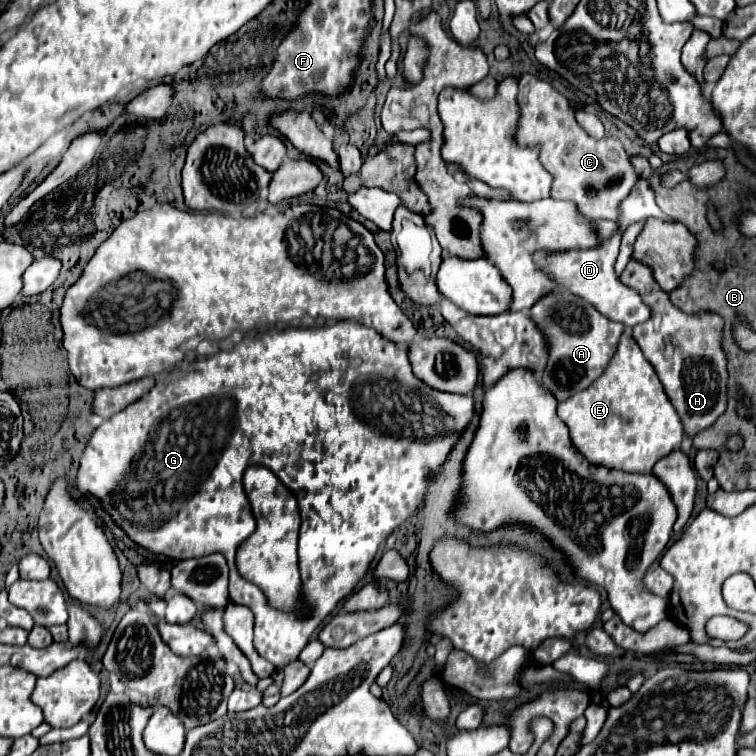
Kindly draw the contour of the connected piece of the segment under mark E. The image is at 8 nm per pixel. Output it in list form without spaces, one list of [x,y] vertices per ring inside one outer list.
[[[626,328],[620,336],[618,348],[608,362],[606,370],[594,384],[590,384],[586,390],[570,396],[568,400],[558,404],[558,418],[568,426],[572,444],[578,448],[578,452],[592,464],[604,464],[606,468],[616,468],[624,472],[650,472],[656,460],[662,456],[674,452],[680,448],[682,442],[682,424],[672,408],[662,382],[658,380],[652,364],[642,356],[636,340],[632,338],[632,330]]]

